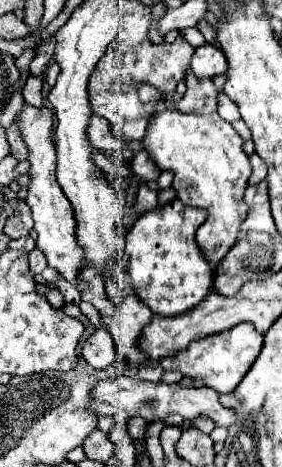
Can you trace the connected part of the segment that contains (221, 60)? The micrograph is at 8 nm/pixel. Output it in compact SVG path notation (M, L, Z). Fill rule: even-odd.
M205 43L195 49L191 59L191 71L201 79L203 77L213 79L215 75L227 73L227 59L215 45Z

